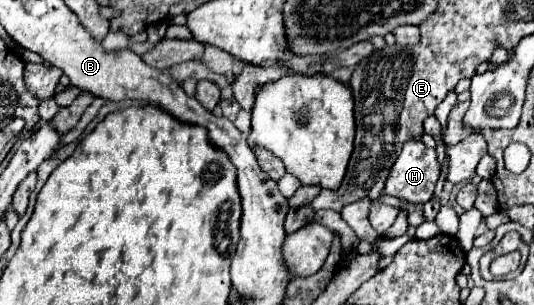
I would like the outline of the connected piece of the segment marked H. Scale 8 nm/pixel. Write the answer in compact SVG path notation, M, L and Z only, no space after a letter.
M411 139L403 145L401 155L397 157L395 165L391 167L391 173L389 173L387 185L385 185L385 193L399 197L403 201L409 201L409 203L427 203L433 197L437 179L439 179L439 163L437 163L435 149L429 149L421 141Z

